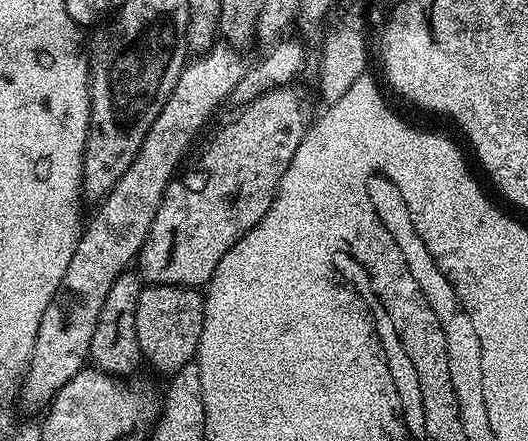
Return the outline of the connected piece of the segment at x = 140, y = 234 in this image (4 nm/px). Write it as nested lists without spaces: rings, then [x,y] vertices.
[[[217,43],[207,53],[199,54],[185,64],[184,70],[178,75],[178,83],[174,83],[174,91],[170,91],[170,99],[166,99],[162,111],[158,111],[158,119],[154,119],[154,127],[150,127],[150,131],[146,131],[146,139],[142,139],[142,151],[134,155],[134,163],[126,167],[126,175],[122,175],[107,197],[99,202],[100,210],[89,221],[87,218],[74,251],[74,259],[70,259],[70,267],[66,267],[66,275],[62,275],[62,283],[58,283],[54,299],[50,299],[50,307],[46,307],[42,314],[42,323],[38,323],[38,339],[34,339],[32,358],[23,370],[18,385],[26,404],[47,406],[56,392],[85,368],[94,326],[98,323],[98,314],[102,311],[102,303],[106,303],[110,287],[114,287],[114,279],[131,266],[128,265],[131,261],[133,264],[139,258],[140,248],[146,243],[146,235],[150,235],[150,227],[154,223],[154,215],[158,215],[164,193],[181,168],[180,160],[191,147],[200,128],[207,123],[208,116],[224,100],[227,102],[231,98],[238,79],[242,79],[246,62],[236,53],[239,52],[233,46]]]

